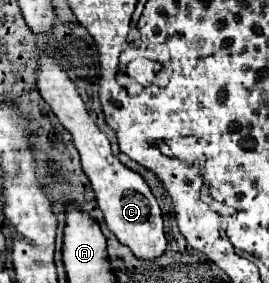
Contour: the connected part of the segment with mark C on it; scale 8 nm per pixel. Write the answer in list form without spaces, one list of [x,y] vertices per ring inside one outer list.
[[[38,88],[44,102],[52,108],[52,112],[58,116],[62,126],[72,134],[74,146],[80,152],[84,174],[90,178],[98,208],[104,214],[104,222],[108,230],[130,250],[136,252],[138,258],[152,260],[160,256],[166,250],[166,234],[162,228],[162,212],[160,206],[150,192],[148,184],[140,174],[126,168],[110,148],[110,140],[106,134],[96,126],[94,118],[88,114],[78,88]]]

